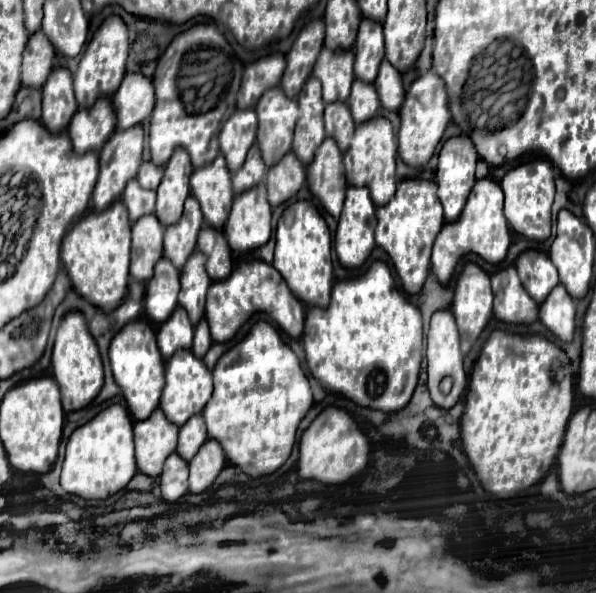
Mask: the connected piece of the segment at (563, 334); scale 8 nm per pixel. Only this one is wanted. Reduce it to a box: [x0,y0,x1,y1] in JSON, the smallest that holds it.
[539,284,575,342]

